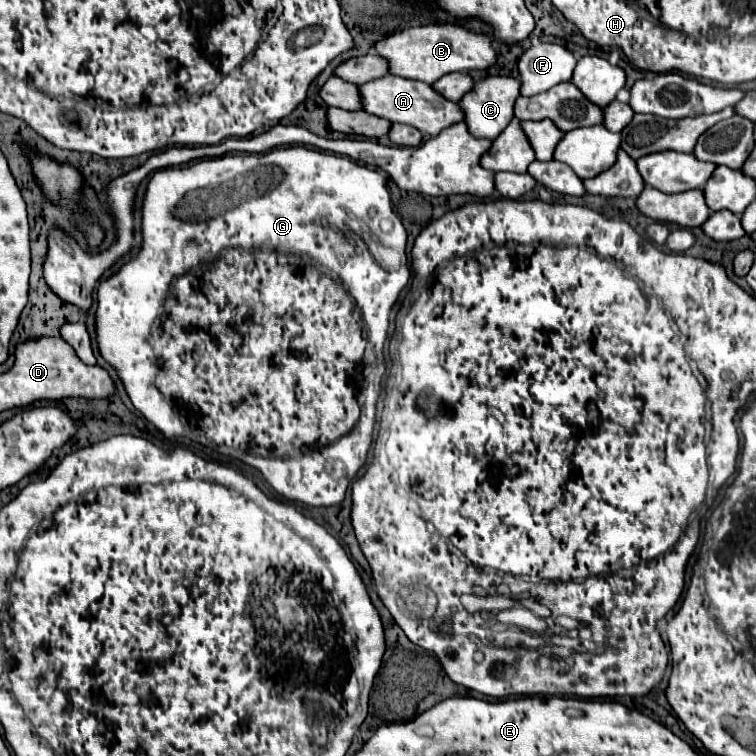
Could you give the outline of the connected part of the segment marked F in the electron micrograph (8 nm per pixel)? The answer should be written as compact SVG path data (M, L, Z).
M557 43L531 45L519 59L521 95L531 97L551 89L557 83L571 81L577 59Z

